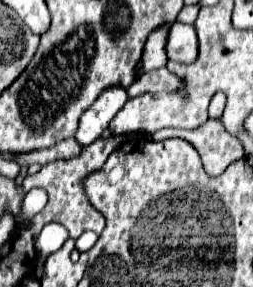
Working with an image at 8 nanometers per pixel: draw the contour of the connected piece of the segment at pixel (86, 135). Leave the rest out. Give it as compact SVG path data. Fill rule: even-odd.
M123 87L105 89L95 99L95 103L81 115L79 127L73 135L77 139L77 143L81 143L81 147L93 143L109 127L109 121L121 111L121 107L125 105L127 99L129 97Z

